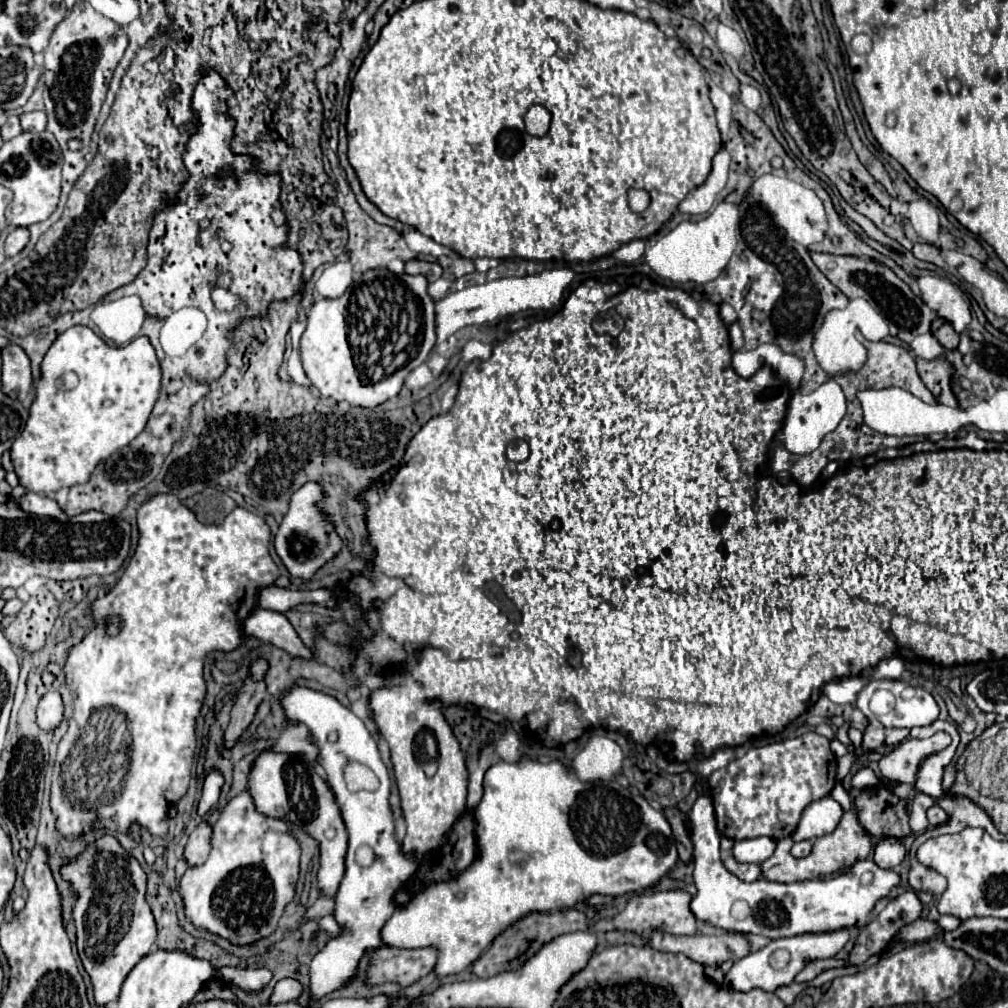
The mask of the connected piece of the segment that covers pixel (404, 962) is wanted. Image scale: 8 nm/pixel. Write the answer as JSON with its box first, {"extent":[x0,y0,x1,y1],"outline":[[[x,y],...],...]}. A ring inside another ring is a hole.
{"extent":[365,945,439,987],"outline":[[[383,945],[371,951],[371,961],[369,961],[365,983],[381,985],[381,983],[391,981],[401,987],[407,987],[433,971],[437,955],[439,951],[435,947],[397,949],[397,947]]]}

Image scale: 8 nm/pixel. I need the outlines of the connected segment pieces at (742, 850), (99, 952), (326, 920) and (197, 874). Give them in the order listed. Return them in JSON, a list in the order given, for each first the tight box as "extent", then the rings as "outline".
[{"extent":[733,837,775,863],"outline":[[[755,837],[737,841],[733,847],[733,857],[739,863],[763,863],[775,851],[775,839],[771,837]]]},{"extent":[59,835,157,1005],"outline":[[[103,835],[89,843],[77,857],[69,859],[59,873],[77,897],[73,905],[73,921],[77,927],[79,957],[91,977],[95,1001],[107,1005],[119,997],[127,973],[143,953],[149,953],[155,947],[157,941],[155,919],[145,901],[147,875],[139,861],[125,851],[113,835]]]},{"extent":[319,915,341,934],"outline":[[[329,915],[319,920],[319,931],[339,934],[341,932],[341,927],[339,927],[339,924],[335,921],[333,915]]]},{"extent":[177,791,301,945],"outline":[[[241,791],[225,805],[215,823],[207,861],[199,867],[187,867],[177,885],[189,919],[193,925],[239,945],[267,937],[295,895],[299,855],[301,847],[289,833],[289,823],[259,813],[251,793]]]}]

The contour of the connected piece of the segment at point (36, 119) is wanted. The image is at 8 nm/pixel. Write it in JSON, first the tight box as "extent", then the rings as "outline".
{"extent":[21,111,47,131],"outline":[[[29,111],[21,115],[23,131],[45,131],[47,127],[47,113],[45,111]]]}

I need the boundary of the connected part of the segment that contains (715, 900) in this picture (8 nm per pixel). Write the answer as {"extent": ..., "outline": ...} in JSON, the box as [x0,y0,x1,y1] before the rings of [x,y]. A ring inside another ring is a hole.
{"extent":[691,795,899,939],"outline":[[[699,795],[691,813],[691,841],[693,841],[693,861],[695,861],[695,885],[697,897],[691,901],[691,911],[699,921],[713,927],[731,929],[739,933],[757,933],[769,939],[793,937],[803,933],[827,933],[839,929],[861,929],[869,923],[875,903],[889,895],[889,891],[899,883],[899,875],[891,869],[881,869],[873,861],[857,861],[851,869],[831,879],[811,879],[797,883],[773,883],[767,879],[757,879],[745,883],[723,867],[719,855],[719,831],[713,813],[711,795]],[[863,871],[873,871],[875,879],[871,885],[861,885],[859,877]]]}

